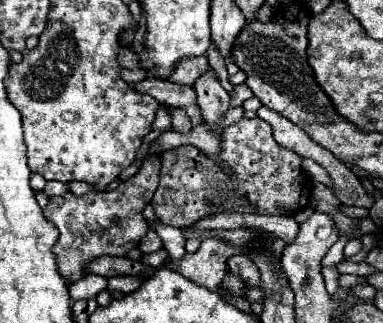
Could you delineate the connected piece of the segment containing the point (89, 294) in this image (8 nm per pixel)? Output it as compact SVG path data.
M87 275L85 281L73 283L69 287L71 299L73 301L87 301L87 299L95 299L103 289L107 287L107 279L101 275Z

